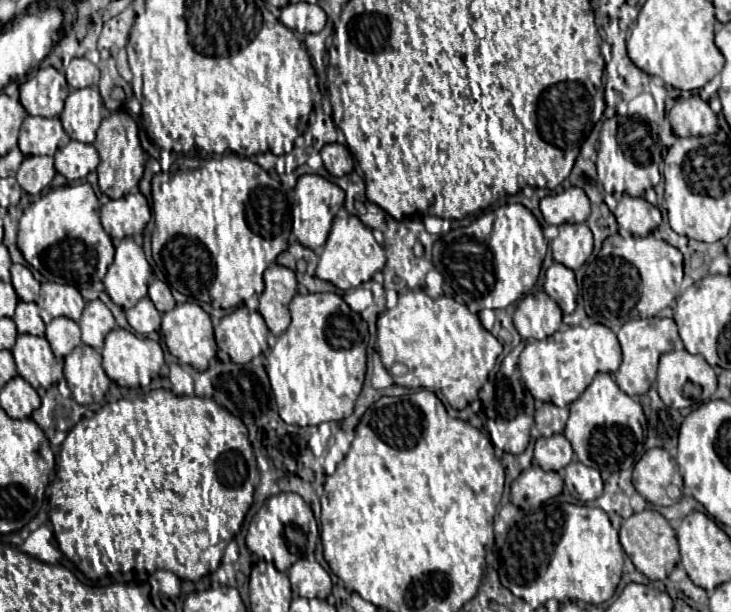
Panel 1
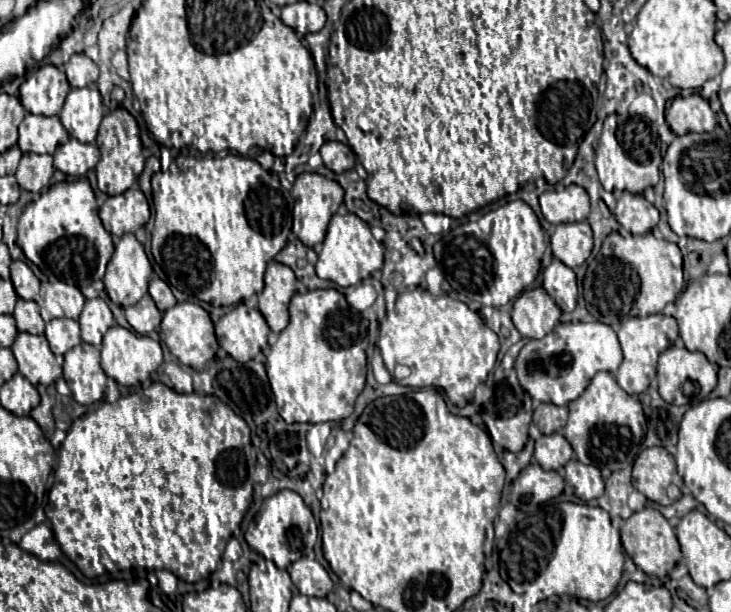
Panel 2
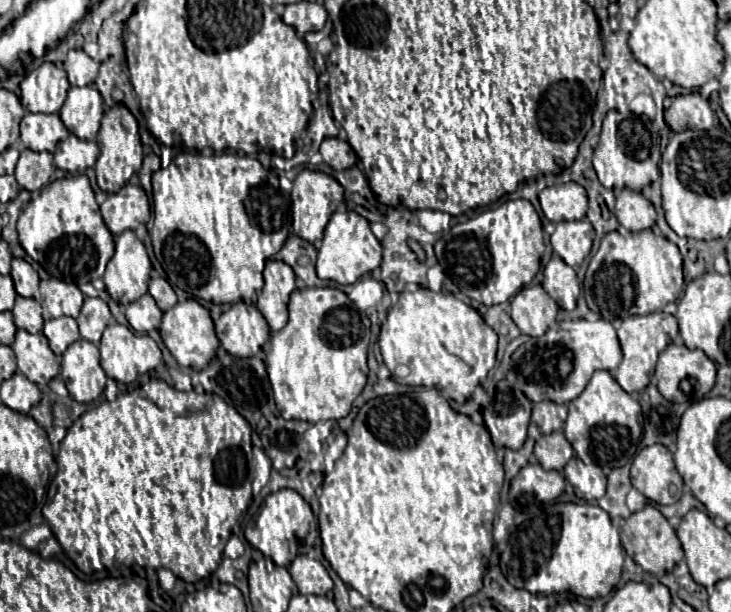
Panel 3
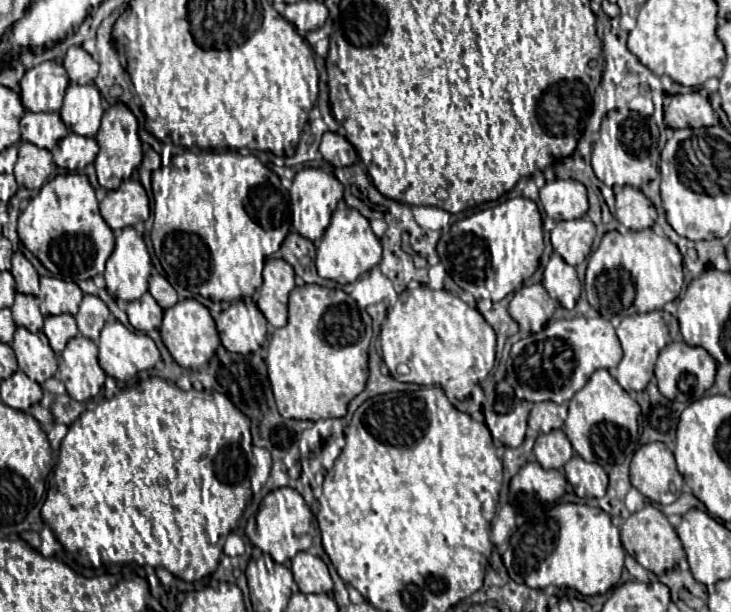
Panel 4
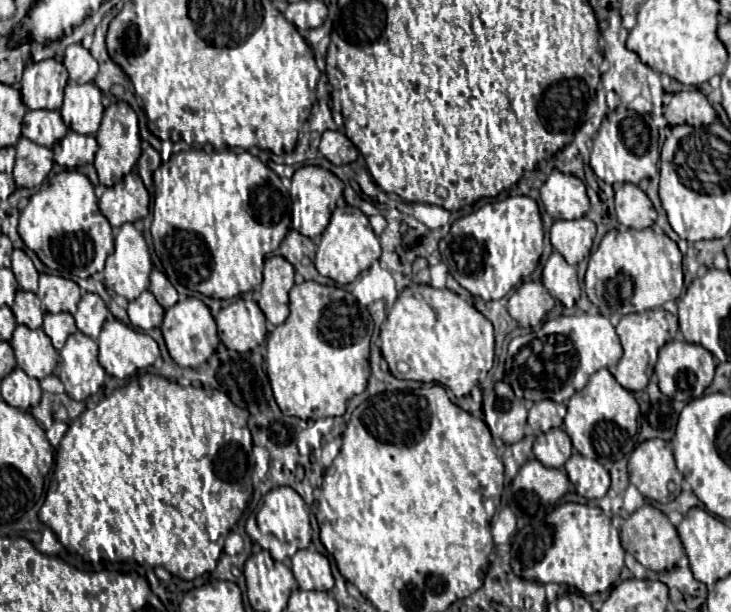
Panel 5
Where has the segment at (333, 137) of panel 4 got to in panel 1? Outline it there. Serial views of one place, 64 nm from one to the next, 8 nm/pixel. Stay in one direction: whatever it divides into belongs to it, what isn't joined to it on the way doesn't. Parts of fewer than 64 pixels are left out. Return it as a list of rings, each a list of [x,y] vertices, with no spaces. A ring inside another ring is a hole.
[[[326,144],[322,150],[320,150],[320,156],[324,160],[324,168],[340,178],[340,176],[346,176],[354,170],[354,160],[352,160],[352,154],[346,146],[342,144]]]

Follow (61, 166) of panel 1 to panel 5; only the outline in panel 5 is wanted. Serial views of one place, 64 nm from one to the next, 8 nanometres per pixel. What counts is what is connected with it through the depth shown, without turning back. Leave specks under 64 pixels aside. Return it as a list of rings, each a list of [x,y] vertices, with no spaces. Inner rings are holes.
[[[68,132],[52,148],[54,162],[68,170],[78,170],[78,168],[94,162],[96,148],[98,148],[98,144],[96,144],[94,136],[82,136],[78,132]]]

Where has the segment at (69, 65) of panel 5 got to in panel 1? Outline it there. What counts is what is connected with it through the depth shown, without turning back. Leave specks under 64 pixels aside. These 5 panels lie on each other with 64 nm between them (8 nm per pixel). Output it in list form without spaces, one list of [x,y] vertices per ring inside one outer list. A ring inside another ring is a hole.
[[[74,58],[66,68],[66,80],[72,90],[96,86],[100,78],[100,70],[86,58]]]

